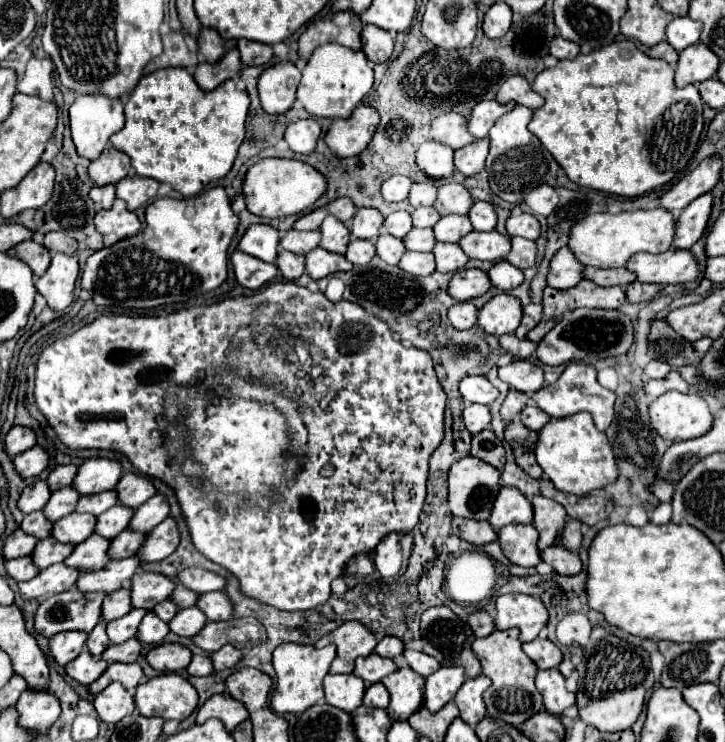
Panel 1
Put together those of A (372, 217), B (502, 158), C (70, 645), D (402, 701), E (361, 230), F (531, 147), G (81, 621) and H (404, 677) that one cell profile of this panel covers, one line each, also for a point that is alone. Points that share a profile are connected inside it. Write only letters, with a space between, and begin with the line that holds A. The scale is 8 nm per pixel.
A E
B F
C
D H
G

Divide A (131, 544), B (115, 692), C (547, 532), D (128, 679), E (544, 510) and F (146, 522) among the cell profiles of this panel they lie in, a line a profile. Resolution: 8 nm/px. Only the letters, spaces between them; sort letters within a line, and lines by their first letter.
A
B
C E
D
F

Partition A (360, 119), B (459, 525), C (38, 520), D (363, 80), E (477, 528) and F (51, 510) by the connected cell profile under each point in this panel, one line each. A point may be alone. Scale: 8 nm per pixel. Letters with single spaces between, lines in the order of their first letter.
A
B E
C
D
F

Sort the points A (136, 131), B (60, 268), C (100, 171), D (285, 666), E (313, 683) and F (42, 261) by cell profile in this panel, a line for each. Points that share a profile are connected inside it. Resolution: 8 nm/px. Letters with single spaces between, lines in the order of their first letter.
A
B
C
D E
F

